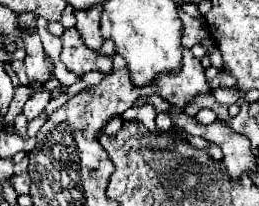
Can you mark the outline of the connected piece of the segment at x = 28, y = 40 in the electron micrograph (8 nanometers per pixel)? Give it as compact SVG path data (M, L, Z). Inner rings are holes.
M36 31L24 35L24 49L27 54L24 64L28 77L46 83L52 77L52 73L44 67L44 47Z

